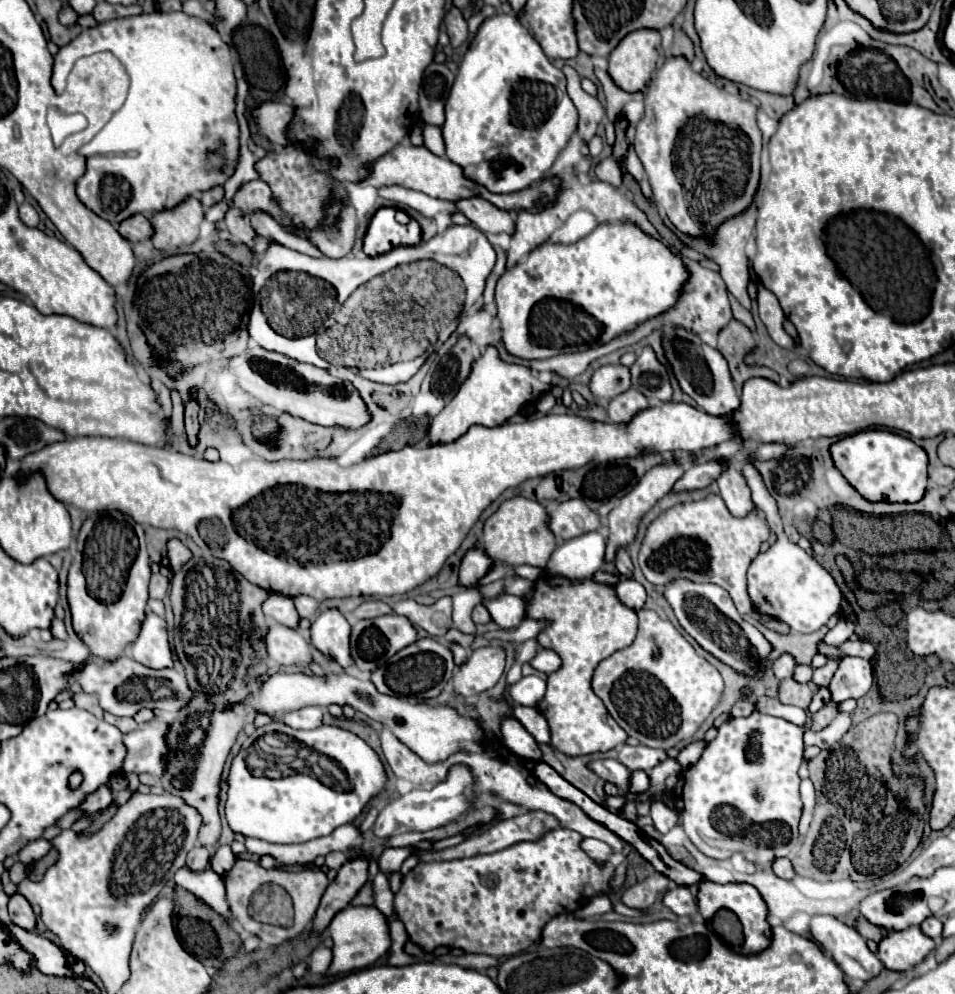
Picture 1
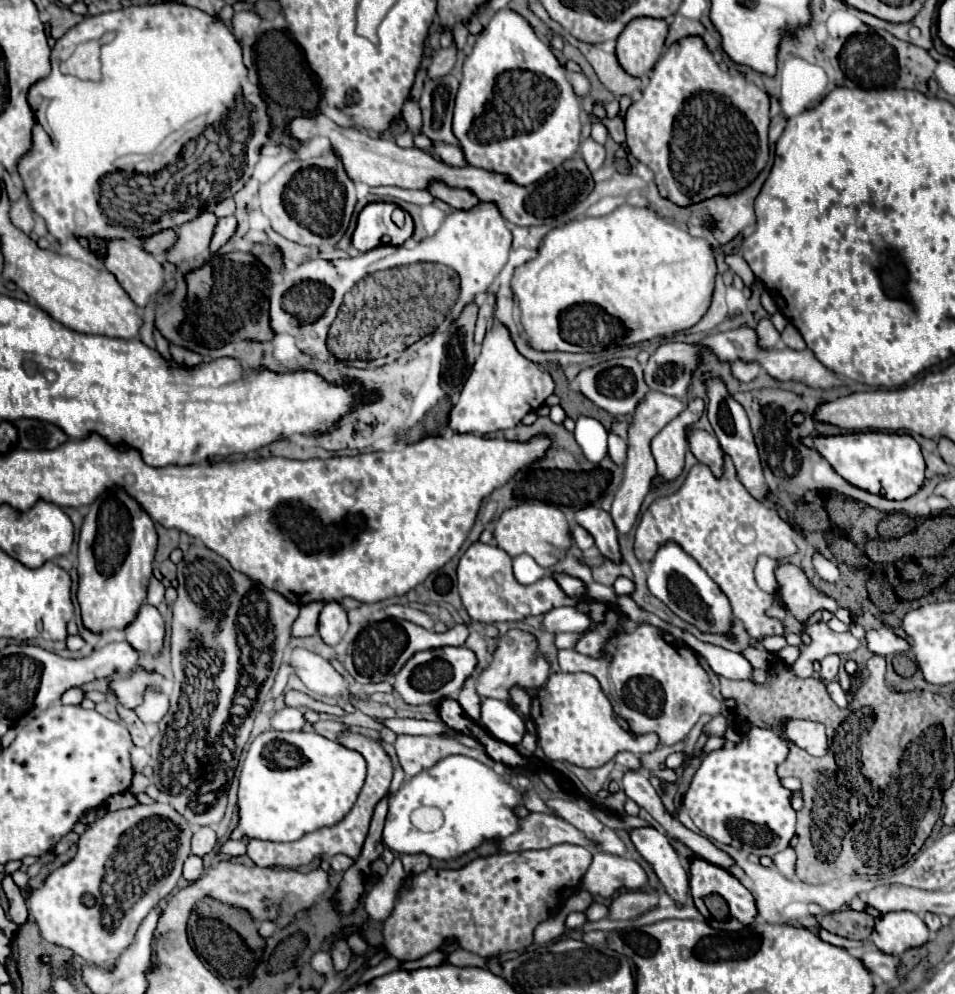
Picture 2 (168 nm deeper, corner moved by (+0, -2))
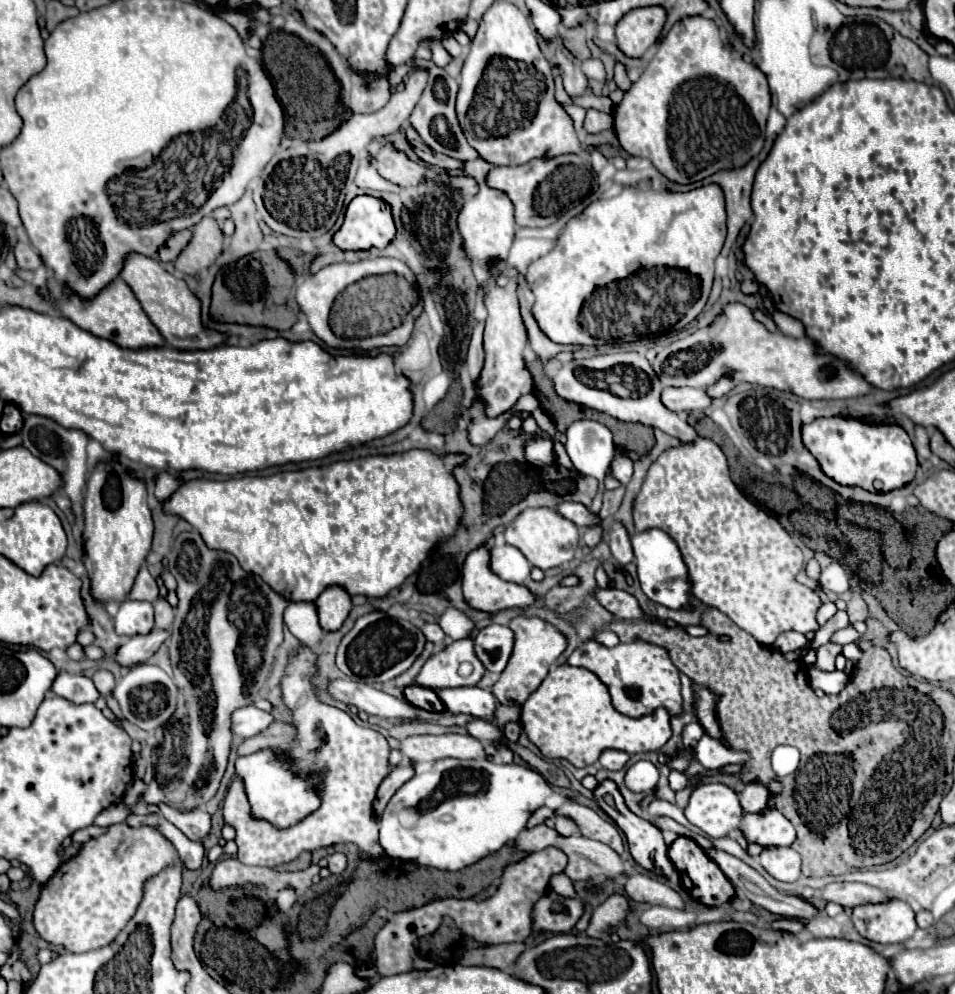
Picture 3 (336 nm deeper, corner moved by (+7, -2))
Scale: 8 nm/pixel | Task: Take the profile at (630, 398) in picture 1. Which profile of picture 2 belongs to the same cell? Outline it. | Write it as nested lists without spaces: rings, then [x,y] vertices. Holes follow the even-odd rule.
[[[649,391],[641,401],[639,405],[635,407],[633,411],[633,421],[627,429],[627,459],[625,459],[625,475],[623,475],[623,483],[619,487],[619,491],[615,493],[615,499],[613,499],[613,509],[611,509],[611,517],[615,521],[615,527],[619,533],[629,533],[631,527],[635,525],[635,519],[637,519],[637,513],[639,513],[639,507],[645,499],[645,495],[649,493],[649,487],[651,487],[651,479],[655,475],[655,459],[651,455],[651,449],[649,449],[649,443],[651,439],[671,421],[675,419],[681,411],[685,409],[685,403],[681,399],[675,399],[675,397],[667,397],[665,393],[655,393],[655,391]]]

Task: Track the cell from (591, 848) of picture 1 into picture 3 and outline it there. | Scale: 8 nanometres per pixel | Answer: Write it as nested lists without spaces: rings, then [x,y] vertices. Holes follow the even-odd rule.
[[[632,873],[626,881],[626,893],[636,903],[650,903],[650,905],[664,905],[672,909],[686,909],[684,899],[668,885],[650,879],[648,875]]]

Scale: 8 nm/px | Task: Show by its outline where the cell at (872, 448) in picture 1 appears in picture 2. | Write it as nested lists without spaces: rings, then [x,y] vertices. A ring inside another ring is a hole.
[[[867,431],[835,437],[809,437],[809,447],[817,449],[829,461],[829,465],[851,485],[893,501],[903,501],[915,495],[925,479],[921,447],[911,435]]]

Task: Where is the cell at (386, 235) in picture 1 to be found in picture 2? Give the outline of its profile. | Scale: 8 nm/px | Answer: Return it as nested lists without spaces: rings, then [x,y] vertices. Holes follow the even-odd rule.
[[[369,203],[361,213],[353,233],[353,247],[359,251],[371,251],[379,245],[403,245],[413,235],[413,219],[407,213],[405,225],[397,227],[391,221],[393,203]]]

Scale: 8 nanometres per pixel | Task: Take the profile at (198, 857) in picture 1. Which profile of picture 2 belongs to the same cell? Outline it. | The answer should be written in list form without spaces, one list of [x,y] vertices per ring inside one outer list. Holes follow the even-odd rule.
[[[201,827],[195,831],[193,841],[191,841],[191,853],[197,857],[205,857],[215,849],[217,841],[215,841],[215,833],[211,827]]]

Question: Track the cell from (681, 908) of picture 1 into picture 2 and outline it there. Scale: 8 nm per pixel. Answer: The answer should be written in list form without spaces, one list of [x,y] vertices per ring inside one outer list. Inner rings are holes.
[[[643,827],[631,831],[631,841],[643,859],[653,865],[659,881],[675,905],[685,907],[689,895],[689,873],[681,867],[675,849],[669,845],[669,839],[653,827]]]

